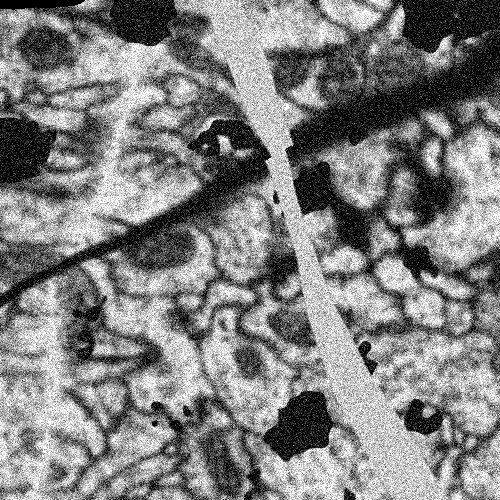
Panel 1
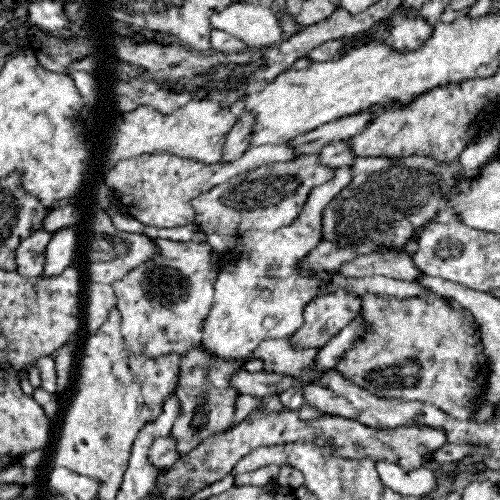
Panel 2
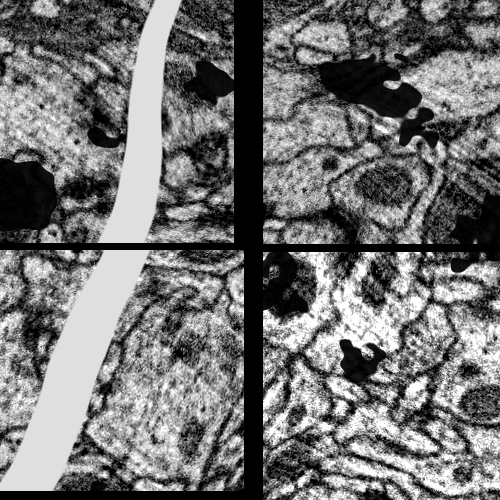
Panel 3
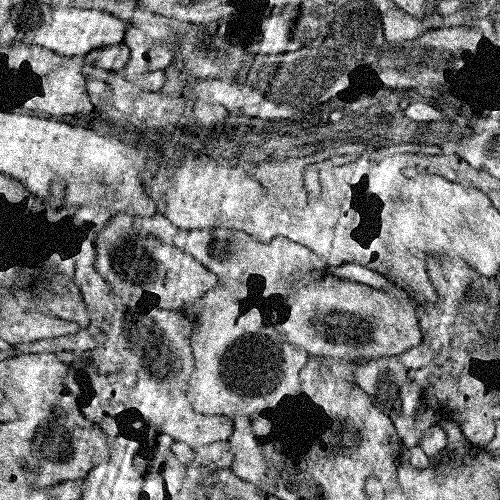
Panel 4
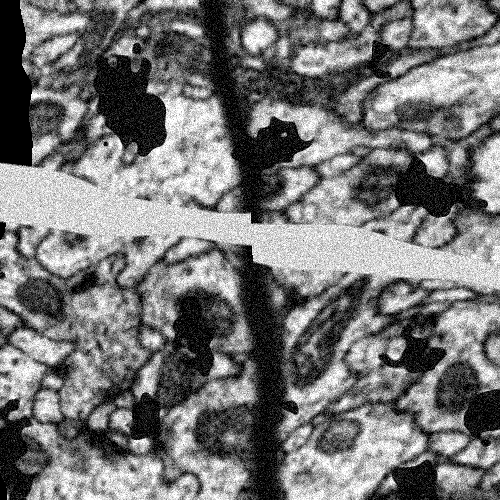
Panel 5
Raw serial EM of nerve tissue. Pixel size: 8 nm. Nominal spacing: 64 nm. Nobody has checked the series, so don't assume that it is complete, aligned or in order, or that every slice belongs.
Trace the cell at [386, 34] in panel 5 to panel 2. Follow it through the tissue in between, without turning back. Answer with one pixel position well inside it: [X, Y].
[357, 0]

